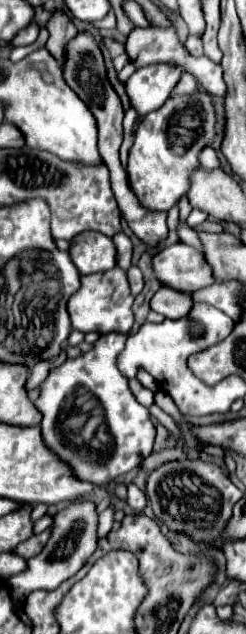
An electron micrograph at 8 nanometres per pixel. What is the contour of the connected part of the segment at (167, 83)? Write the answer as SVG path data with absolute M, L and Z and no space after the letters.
M149 64L135 70L125 82L125 92L137 116L145 116L161 108L173 86L179 82L179 76L181 68L171 64Z

